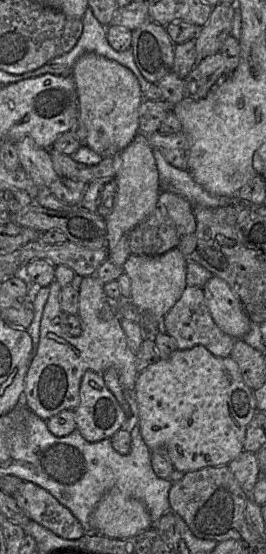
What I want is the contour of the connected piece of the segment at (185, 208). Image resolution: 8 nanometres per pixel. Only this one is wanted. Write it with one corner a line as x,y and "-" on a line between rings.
162,190
158,197
158,205
166,208
179,236
191,234
196,229
196,221
192,205
186,198
171,190

